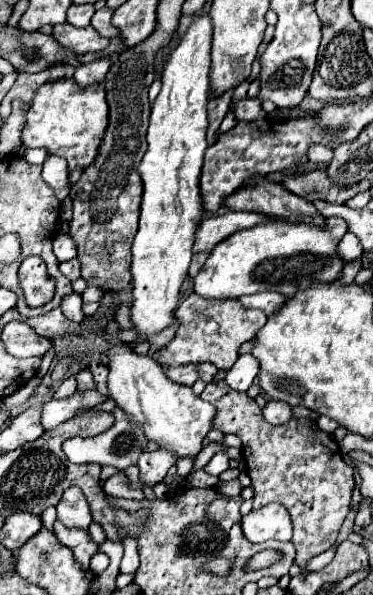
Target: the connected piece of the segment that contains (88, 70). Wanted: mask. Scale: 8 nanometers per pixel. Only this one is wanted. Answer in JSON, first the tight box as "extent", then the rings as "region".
{"extent":[74,59,110,87],"region":[[[96,59],[92,63],[86,63],[86,65],[78,65],[74,69],[74,79],[78,85],[82,87],[88,87],[88,85],[94,85],[94,83],[104,83],[104,77],[110,69],[110,61],[108,59]]]}

